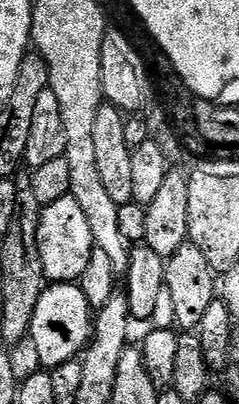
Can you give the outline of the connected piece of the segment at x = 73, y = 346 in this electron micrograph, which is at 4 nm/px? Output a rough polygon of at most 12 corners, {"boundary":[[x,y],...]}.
{"boundary":[[45,285],[30,342],[45,367],[83,355],[94,314],[81,287]]}

